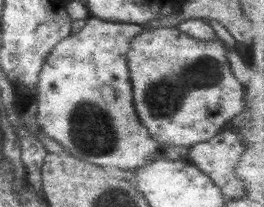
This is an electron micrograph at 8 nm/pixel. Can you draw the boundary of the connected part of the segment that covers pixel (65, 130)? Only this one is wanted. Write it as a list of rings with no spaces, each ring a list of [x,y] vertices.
[[[90,16],[80,31],[71,33],[60,41],[40,66],[33,98],[38,106],[37,125],[50,139],[54,139],[66,152],[73,154],[79,160],[103,168],[110,165],[110,167],[130,170],[148,165],[158,157],[178,161],[189,155],[189,148],[171,146],[154,140],[132,105],[132,84],[126,52],[130,41],[133,41],[136,34],[142,30],[146,28],[140,24],[104,21],[102,18]]]

